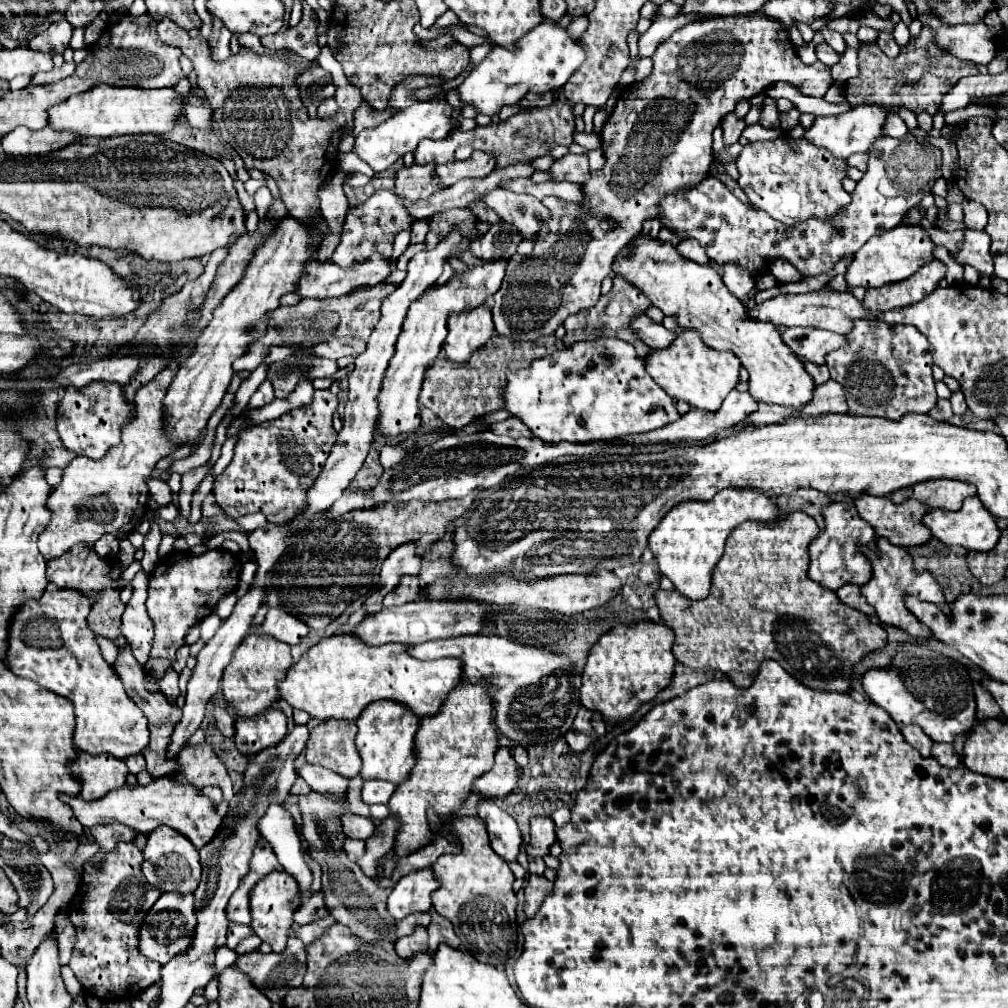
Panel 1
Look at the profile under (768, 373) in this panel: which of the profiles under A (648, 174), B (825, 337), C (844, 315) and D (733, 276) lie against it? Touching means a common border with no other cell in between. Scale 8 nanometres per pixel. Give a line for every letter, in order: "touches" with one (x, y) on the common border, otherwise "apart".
A: touches (614, 260)
B: touches (789, 346)
C: touches (760, 320)
D: touches (727, 289)

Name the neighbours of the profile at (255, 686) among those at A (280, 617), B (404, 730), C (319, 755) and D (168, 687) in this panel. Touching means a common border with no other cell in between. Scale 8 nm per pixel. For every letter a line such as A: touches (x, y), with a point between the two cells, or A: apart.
A: touches (274, 636)
B: apart
C: apart
D: apart

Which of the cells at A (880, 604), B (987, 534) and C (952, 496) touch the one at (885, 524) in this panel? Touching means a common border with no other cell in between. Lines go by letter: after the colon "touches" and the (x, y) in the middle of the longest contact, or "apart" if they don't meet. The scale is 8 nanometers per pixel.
A: touches (892, 542)
B: touches (925, 526)
C: touches (910, 497)

